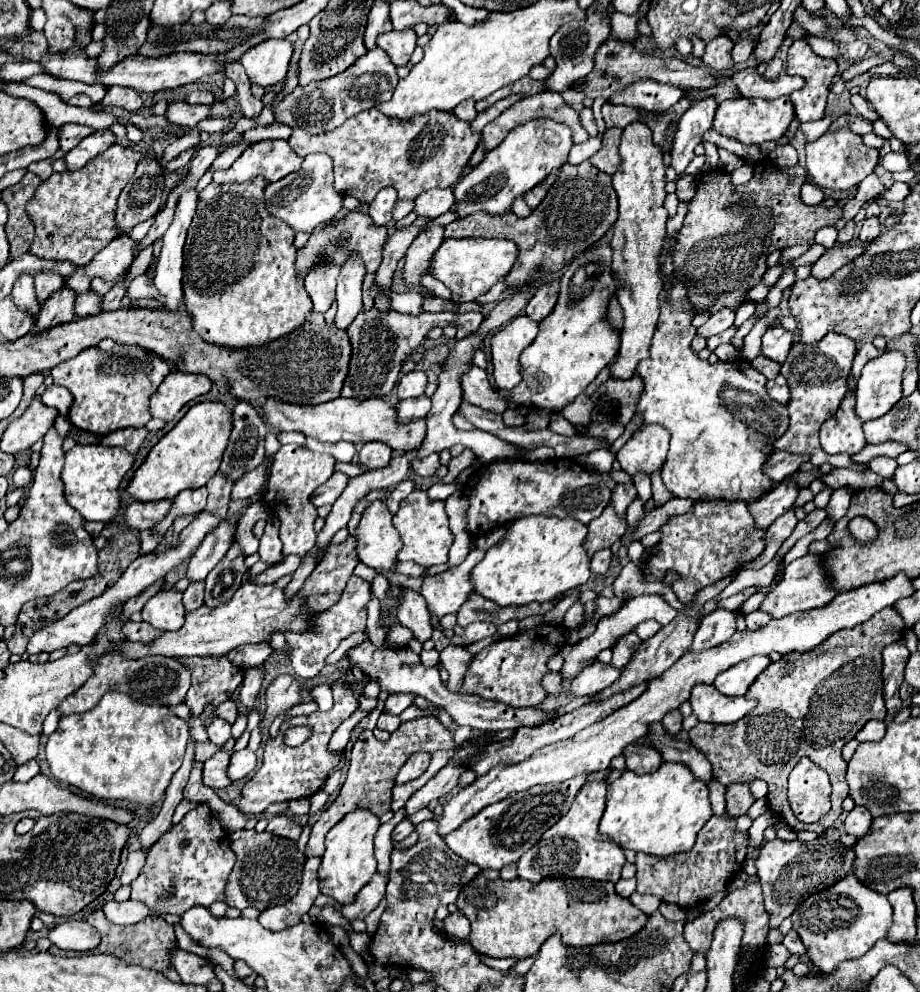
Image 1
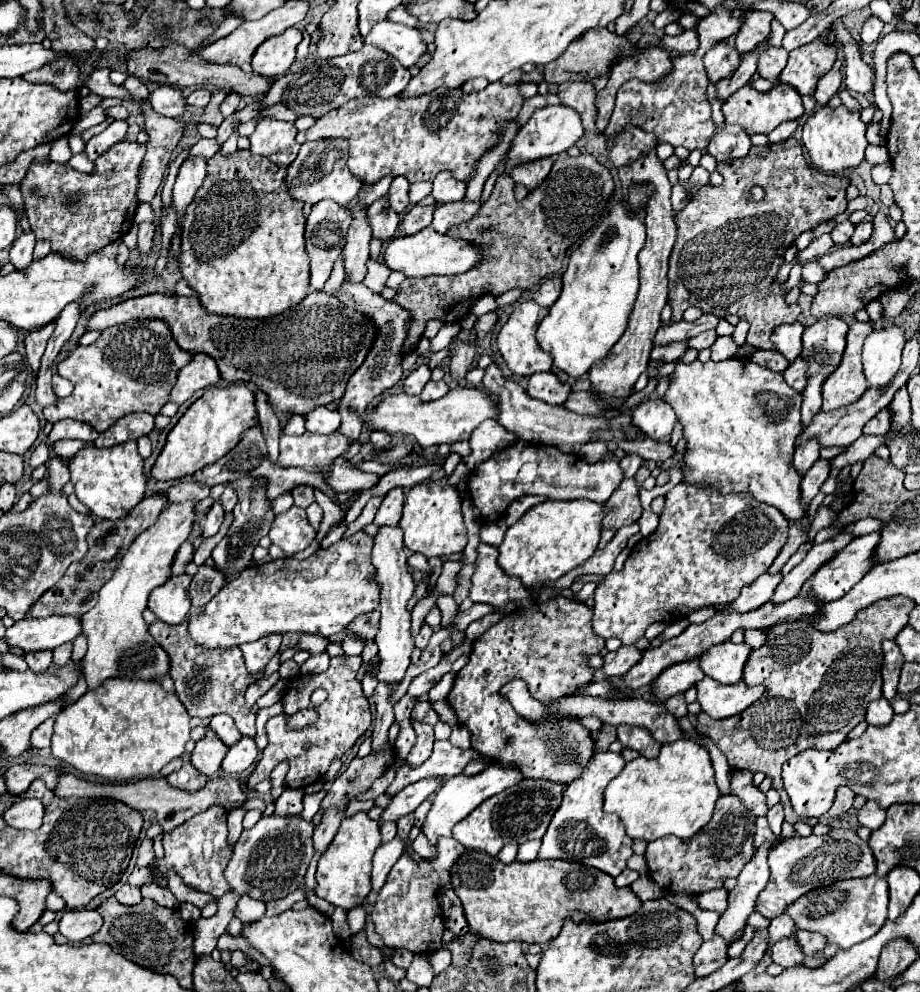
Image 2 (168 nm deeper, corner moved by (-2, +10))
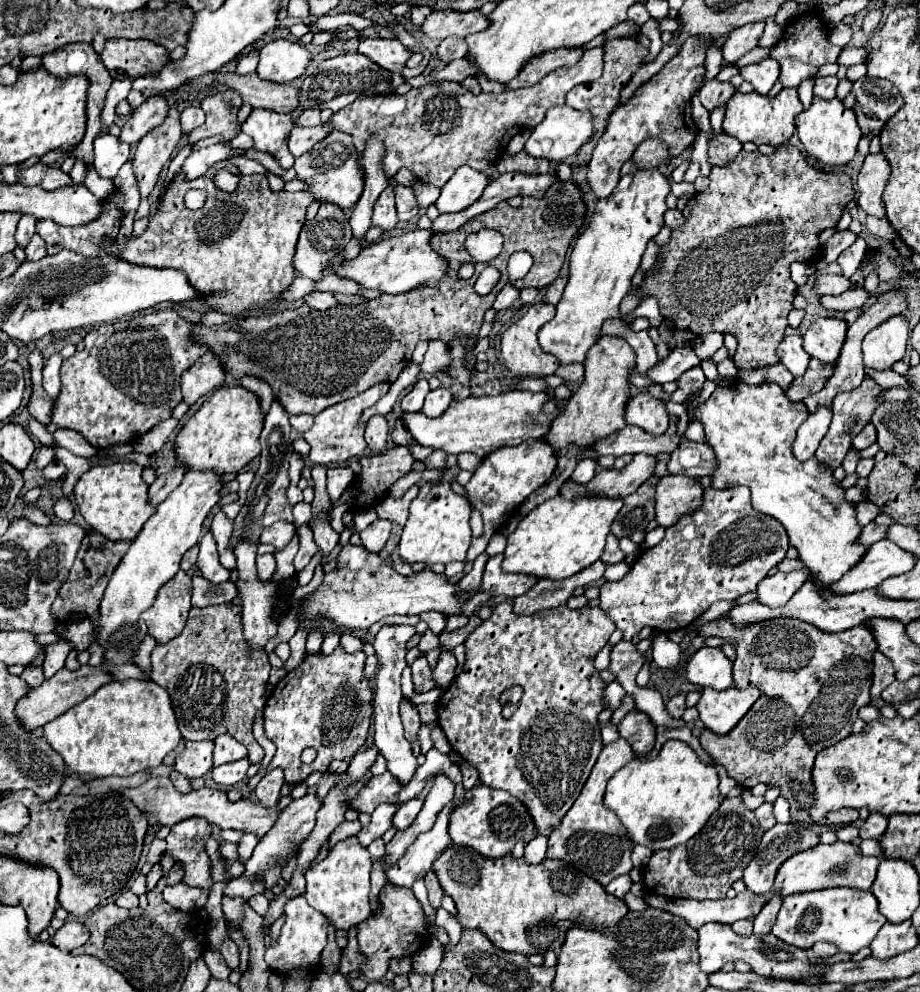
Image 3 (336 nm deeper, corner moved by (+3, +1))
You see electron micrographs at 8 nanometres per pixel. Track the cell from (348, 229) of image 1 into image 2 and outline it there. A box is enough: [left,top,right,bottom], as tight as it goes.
[368,196,400,240]

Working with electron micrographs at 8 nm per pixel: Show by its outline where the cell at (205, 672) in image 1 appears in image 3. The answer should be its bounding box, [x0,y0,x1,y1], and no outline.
[151,605,271,763]

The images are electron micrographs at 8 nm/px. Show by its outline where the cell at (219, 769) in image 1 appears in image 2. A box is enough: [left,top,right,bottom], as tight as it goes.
[190,728,228,776]

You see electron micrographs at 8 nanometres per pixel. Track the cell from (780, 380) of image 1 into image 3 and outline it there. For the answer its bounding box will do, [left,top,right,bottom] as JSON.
[785,359,833,401]

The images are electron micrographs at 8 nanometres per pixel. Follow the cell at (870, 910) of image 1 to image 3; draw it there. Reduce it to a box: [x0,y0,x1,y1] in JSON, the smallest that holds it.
[771,887,887,955]

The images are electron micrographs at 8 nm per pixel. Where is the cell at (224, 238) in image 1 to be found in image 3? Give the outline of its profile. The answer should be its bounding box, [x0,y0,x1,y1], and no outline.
[121,161,313,317]

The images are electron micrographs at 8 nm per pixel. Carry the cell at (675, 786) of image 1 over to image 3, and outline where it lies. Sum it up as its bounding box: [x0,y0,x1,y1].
[605,741,723,851]

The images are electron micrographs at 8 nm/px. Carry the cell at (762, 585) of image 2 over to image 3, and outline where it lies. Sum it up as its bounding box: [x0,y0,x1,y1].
[755,569,809,607]

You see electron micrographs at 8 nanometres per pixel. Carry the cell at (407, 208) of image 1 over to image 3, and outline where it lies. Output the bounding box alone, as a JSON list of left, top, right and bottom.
[411,181,439,211]

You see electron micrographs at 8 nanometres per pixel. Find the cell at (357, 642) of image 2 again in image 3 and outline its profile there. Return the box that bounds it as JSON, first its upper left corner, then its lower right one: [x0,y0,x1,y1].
[341,633,363,653]

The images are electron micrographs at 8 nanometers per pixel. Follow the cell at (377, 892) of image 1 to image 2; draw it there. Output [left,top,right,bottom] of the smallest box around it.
[372,836,404,890]

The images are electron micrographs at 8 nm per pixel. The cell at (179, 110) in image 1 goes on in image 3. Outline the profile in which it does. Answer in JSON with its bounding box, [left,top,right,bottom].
[119,95,169,145]

